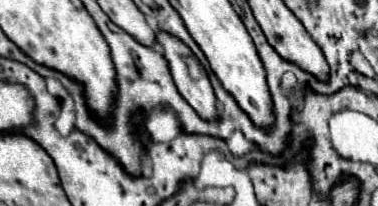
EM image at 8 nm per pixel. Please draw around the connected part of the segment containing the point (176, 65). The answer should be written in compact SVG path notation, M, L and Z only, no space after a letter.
M157 31L157 43L163 47L163 57L169 63L173 81L183 95L183 99L203 117L203 119L217 119L215 109L215 93L205 73L205 67L199 59L191 53L191 49L177 37Z

